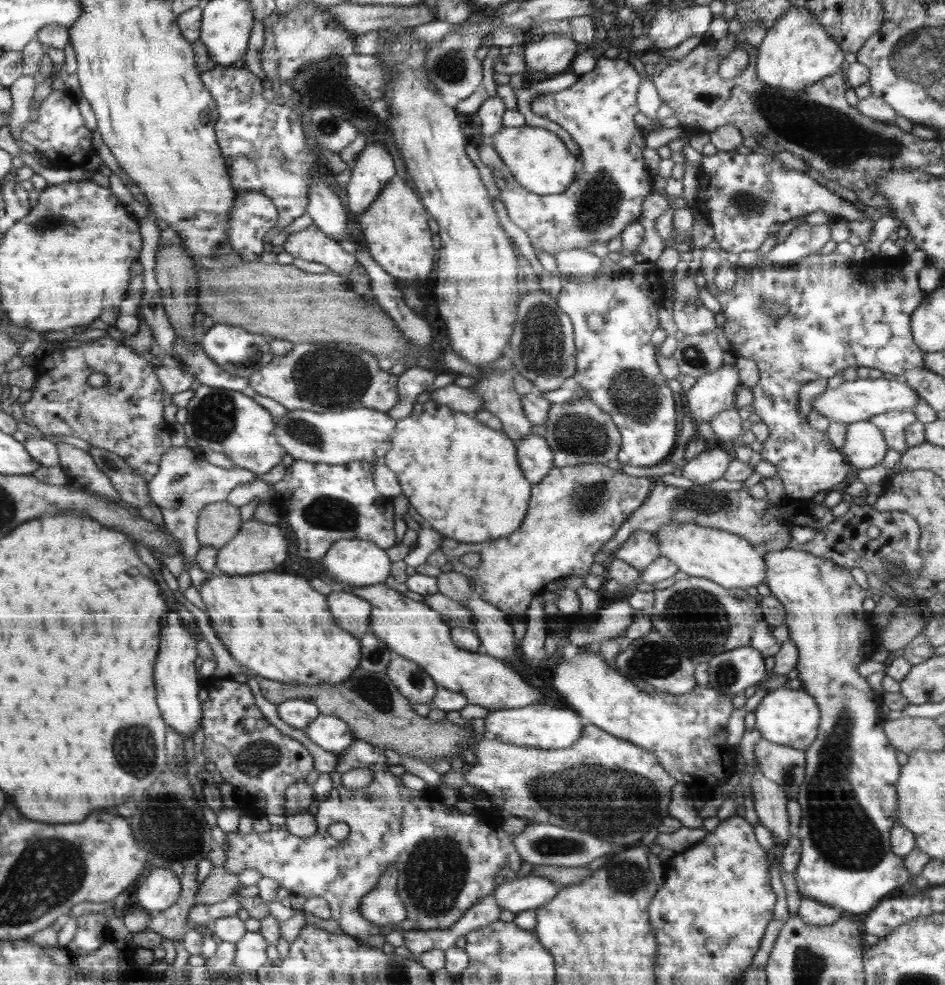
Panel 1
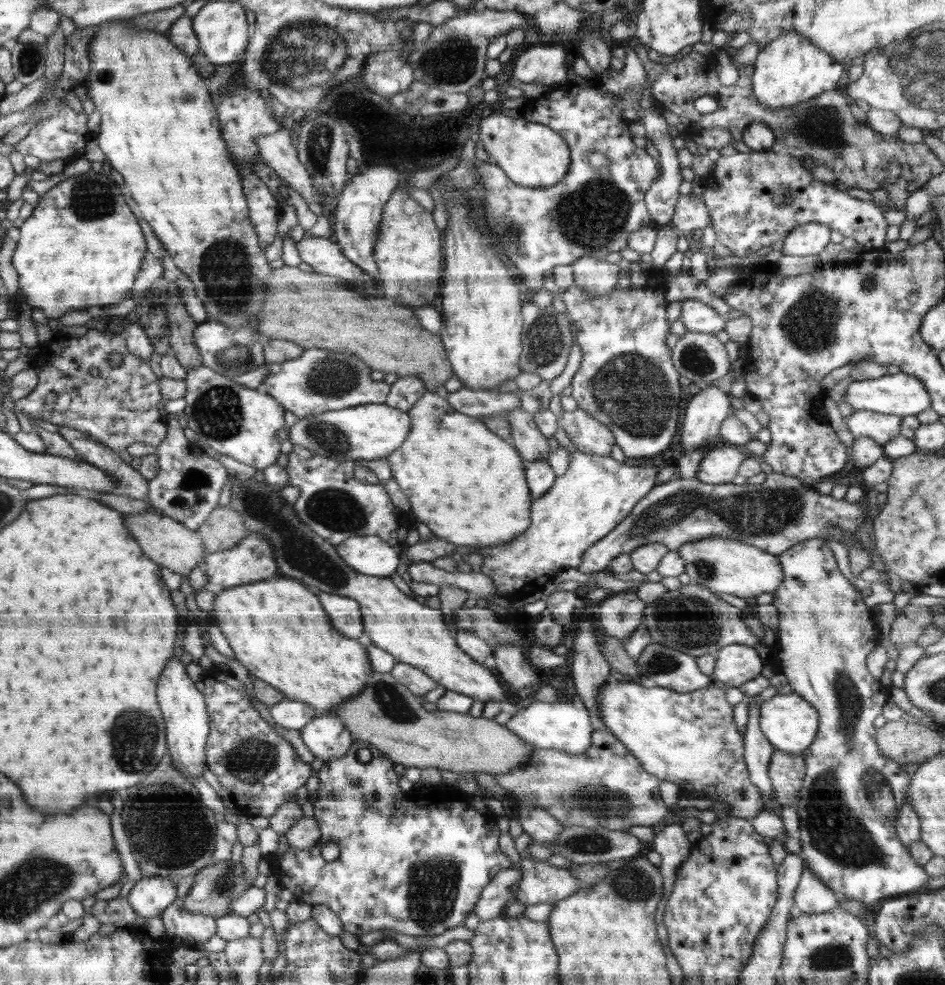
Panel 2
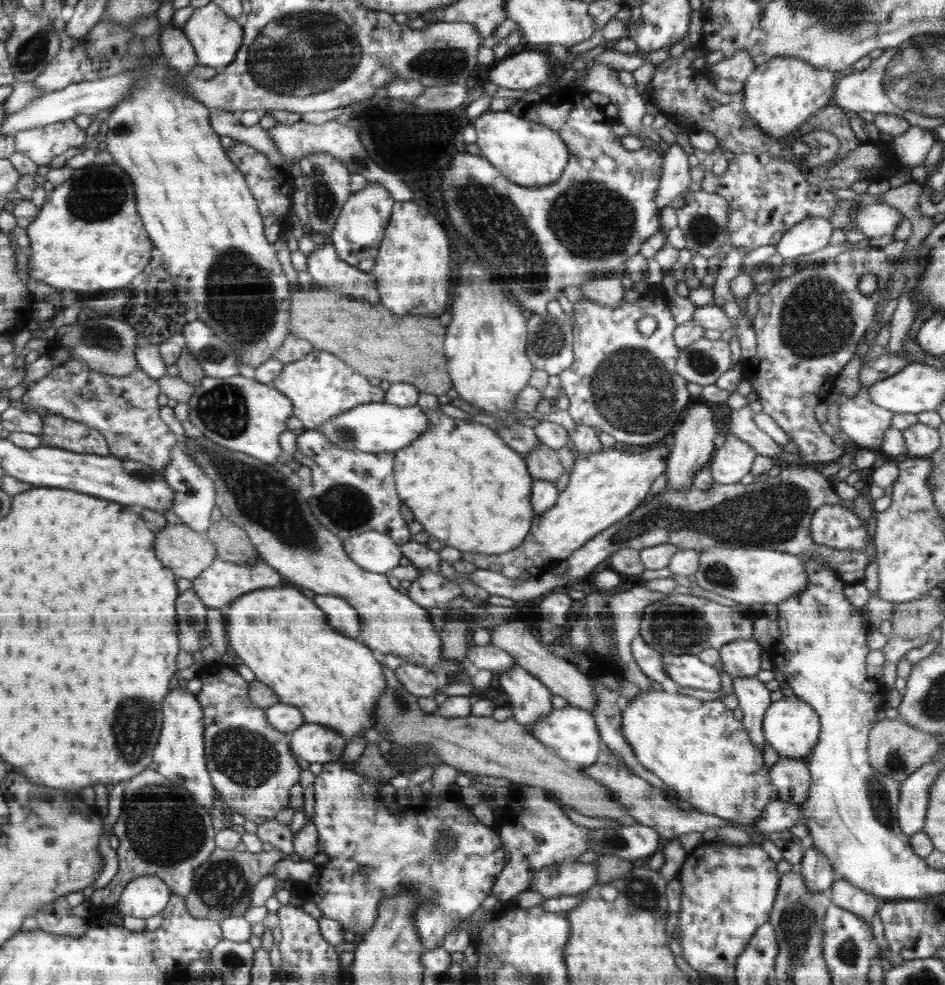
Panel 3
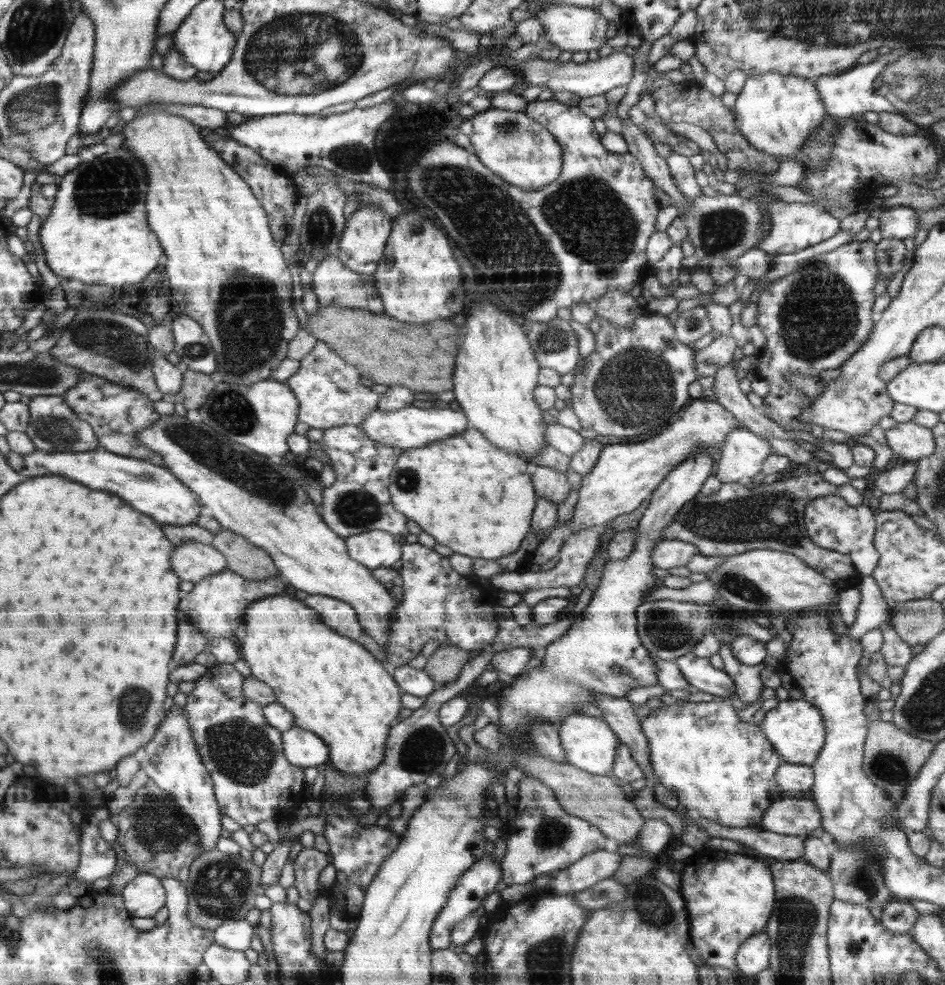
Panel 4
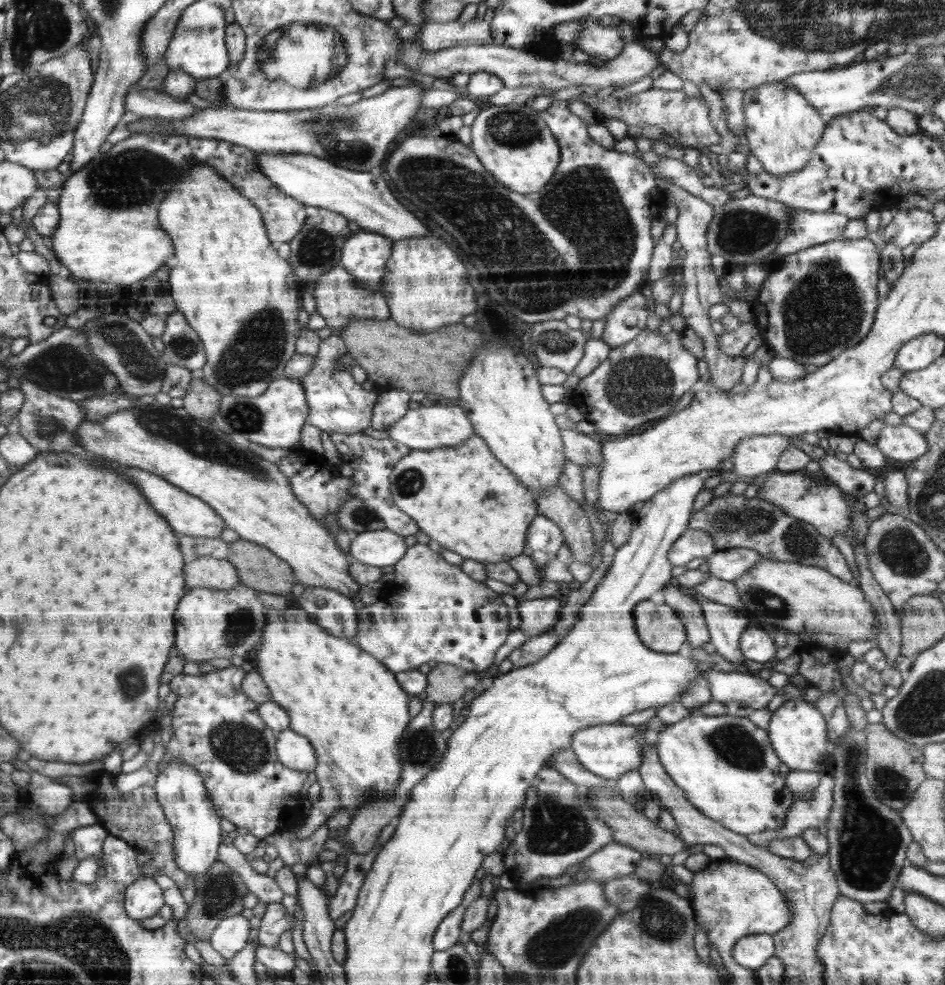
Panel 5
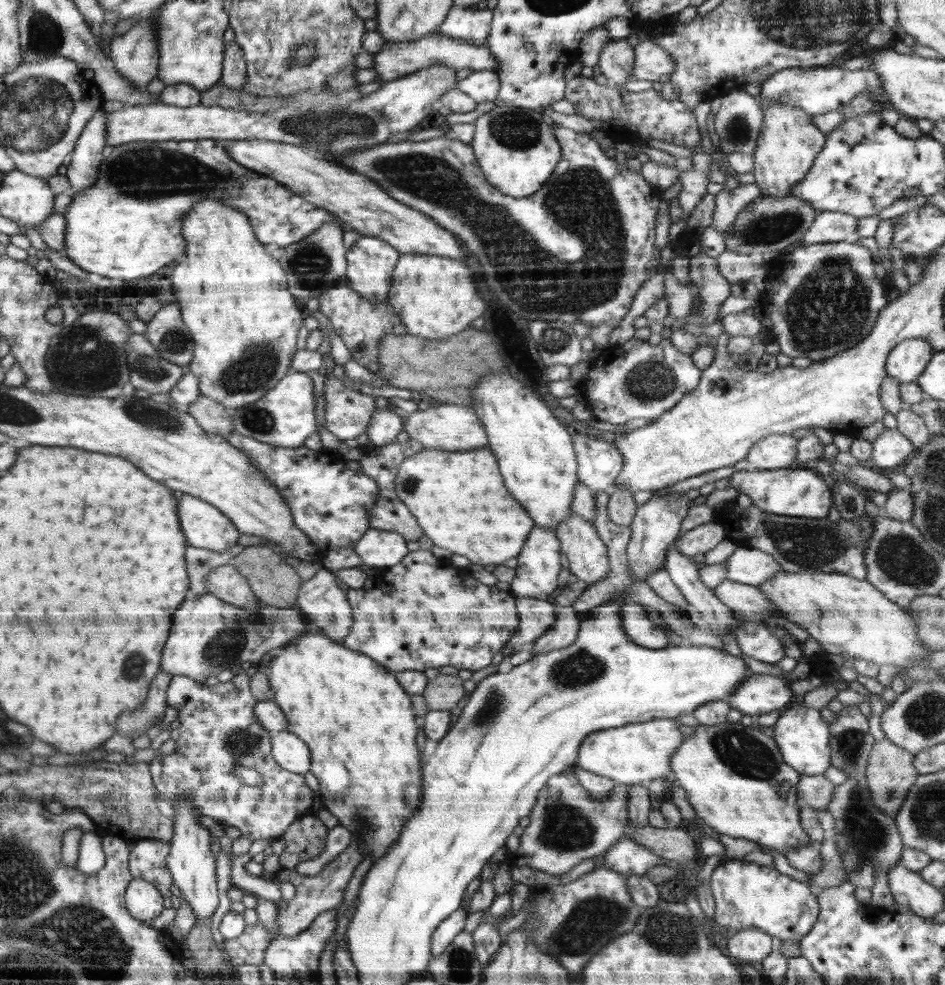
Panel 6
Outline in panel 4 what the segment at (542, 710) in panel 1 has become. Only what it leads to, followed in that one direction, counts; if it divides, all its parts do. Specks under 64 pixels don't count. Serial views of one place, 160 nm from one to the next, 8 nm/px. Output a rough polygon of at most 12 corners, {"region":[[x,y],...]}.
{"region":[[574,712],[560,723],[570,765],[611,773],[619,740],[604,719]]}

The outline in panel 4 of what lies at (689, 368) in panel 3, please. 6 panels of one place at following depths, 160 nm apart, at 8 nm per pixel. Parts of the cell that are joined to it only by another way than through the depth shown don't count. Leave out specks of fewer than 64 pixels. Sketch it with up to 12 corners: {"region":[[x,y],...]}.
{"region":[[729,334],[695,351],[698,377],[713,377],[732,362],[736,340]]}

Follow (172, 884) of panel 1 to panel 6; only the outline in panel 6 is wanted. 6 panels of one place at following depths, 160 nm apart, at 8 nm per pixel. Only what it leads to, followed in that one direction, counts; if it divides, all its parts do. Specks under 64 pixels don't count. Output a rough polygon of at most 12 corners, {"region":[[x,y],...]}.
{"region":[[133,879],[125,892],[130,914],[146,925],[165,910],[156,885]]}

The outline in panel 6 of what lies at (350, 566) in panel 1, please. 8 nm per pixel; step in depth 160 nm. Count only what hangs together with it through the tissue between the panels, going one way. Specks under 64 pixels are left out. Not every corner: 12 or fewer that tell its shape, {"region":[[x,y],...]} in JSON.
{"region":[[371,529],[354,551],[369,567],[409,554],[401,533]]}

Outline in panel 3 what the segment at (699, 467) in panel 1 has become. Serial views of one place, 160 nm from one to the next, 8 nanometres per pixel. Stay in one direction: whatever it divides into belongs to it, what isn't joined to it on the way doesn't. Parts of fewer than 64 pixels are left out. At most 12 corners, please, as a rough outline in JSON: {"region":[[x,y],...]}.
{"region":[[727,433],[708,467],[718,484],[751,472],[757,452]]}

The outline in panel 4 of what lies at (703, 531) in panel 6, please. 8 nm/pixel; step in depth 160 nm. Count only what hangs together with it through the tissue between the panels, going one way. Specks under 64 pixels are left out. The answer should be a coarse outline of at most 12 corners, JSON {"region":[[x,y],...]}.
{"region":[[683,540],[660,541],[652,566],[688,565],[699,550]]}

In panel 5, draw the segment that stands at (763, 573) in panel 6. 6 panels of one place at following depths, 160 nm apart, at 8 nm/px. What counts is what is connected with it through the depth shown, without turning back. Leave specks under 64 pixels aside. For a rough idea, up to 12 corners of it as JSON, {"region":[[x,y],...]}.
{"region":[[745,548],[715,551],[709,573],[733,582],[760,561]]}

